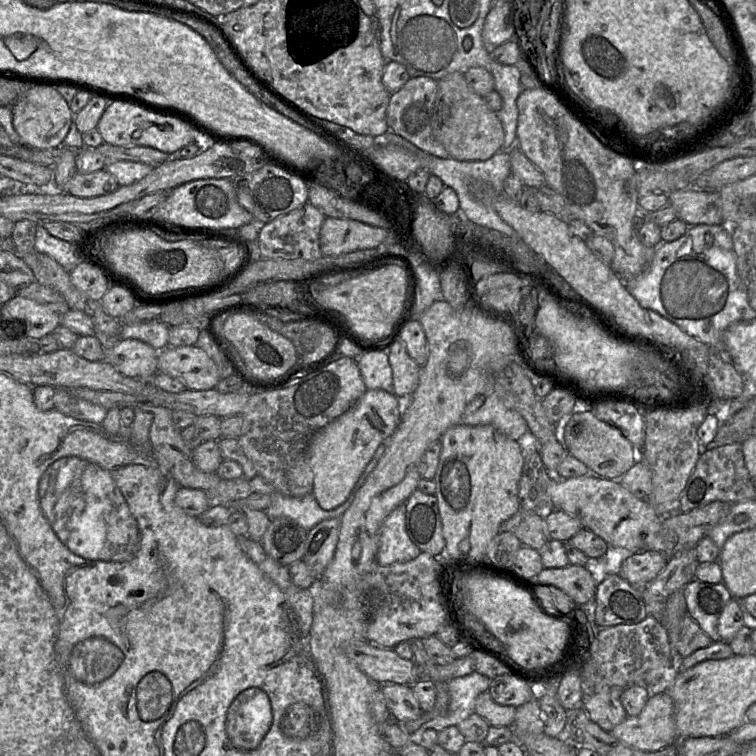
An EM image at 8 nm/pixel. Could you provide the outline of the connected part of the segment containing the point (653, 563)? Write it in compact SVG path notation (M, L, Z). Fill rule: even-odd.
M656 551L624 554L620 561L620 575L631 587L641 590L664 569L668 560L666 556Z

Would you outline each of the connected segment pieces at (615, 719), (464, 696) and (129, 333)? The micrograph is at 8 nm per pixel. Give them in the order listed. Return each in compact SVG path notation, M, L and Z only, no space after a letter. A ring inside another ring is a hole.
M621 687L603 688L591 696L585 696L582 702L588 717L605 732L610 733L628 717L621 703L621 694Z
M474 671L469 675L453 678L447 682L447 688L450 696L450 702L444 715L437 716L421 726L421 732L426 729L433 729L437 732L449 727L457 726L461 721L475 713L476 700L480 694L488 691L491 679Z
M158 320L138 324L121 323L122 339L137 339L161 351L168 347L169 326Z

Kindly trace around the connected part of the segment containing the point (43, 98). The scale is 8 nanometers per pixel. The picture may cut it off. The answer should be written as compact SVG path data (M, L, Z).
M28 86L11 106L13 125L20 136L21 144L36 149L55 149L61 146L74 121L68 102L56 88Z

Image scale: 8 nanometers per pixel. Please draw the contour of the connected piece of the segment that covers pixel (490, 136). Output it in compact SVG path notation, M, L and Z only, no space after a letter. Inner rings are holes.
M453 72L438 80L431 127L436 140L456 160L483 161L503 149L504 130L496 112L470 88L461 72Z

